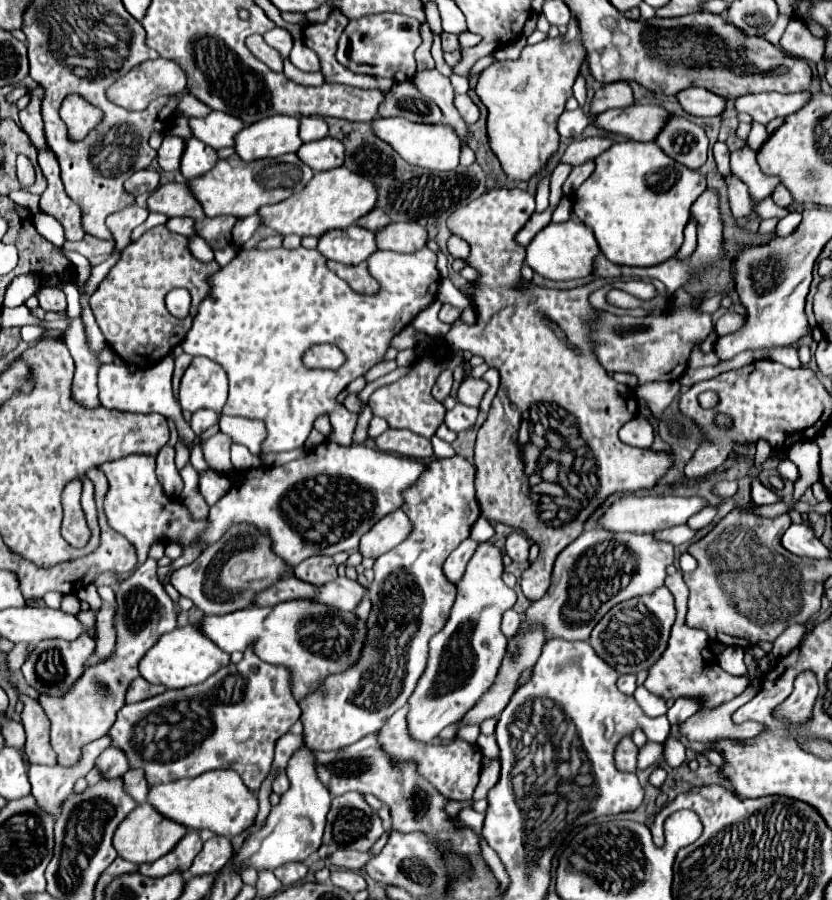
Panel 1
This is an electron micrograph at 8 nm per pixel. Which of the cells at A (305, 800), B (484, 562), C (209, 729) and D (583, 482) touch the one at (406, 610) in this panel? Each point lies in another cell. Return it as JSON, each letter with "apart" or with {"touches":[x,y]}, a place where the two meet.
{"A":{"touches":[309,746]},"B":{"touches":[429,641]},"C":{"touches":[300,710]},"D":{"touches":[474,491]}}

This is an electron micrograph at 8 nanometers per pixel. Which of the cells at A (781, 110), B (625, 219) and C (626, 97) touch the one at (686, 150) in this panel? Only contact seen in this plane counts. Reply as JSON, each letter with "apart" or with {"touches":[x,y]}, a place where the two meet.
{"A":"apart","B":{"touches":[673,158]},"C":"apart"}

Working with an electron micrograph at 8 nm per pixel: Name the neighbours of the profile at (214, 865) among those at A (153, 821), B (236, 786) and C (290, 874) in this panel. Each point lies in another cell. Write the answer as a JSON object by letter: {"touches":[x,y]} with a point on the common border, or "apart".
{"A":"apart","B":{"touches":[223,836]},"C":"apart"}

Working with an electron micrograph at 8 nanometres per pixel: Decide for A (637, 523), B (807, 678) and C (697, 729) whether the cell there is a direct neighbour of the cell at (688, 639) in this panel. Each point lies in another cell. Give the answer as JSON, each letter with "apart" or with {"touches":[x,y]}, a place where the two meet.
{"A":"apart","B":"apart","C":{"touches":[727,701]}}

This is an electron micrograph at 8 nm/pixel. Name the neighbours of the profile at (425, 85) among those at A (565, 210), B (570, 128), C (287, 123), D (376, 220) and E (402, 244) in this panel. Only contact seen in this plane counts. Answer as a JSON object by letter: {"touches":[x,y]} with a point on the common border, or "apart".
{"A":"apart","B":"apart","C":"apart","D":"apart","E":"apart"}

